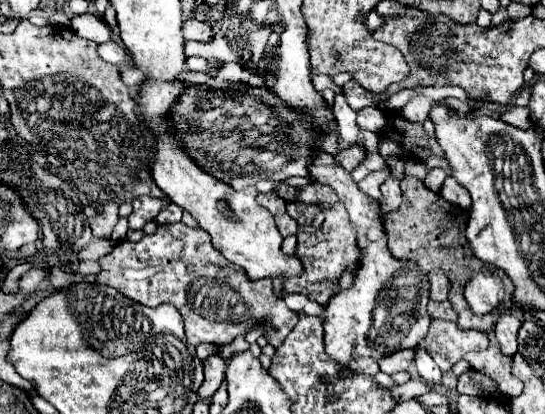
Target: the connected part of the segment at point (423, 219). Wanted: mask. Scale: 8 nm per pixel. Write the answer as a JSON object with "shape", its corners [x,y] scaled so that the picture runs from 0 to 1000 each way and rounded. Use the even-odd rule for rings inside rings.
{"shape":[[[741,428],[738,442],[738,490],[727,510],[716,510],[705,519],[705,548],[712,563],[712,601],[723,621],[734,626],[763,626],[767,640],[785,659],[800,645],[815,650],[815,659],[822,659],[826,674],[826,713],[822,722],[829,727],[837,756],[840,756],[840,790],[844,795],[873,795],[873,800],[895,800],[903,795],[903,785],[910,780],[910,771],[917,766],[917,756],[892,756],[892,761],[873,761],[866,756],[866,746],[859,742],[848,703],[859,684],[859,674],[877,659],[877,635],[884,635],[881,626],[873,626],[866,616],[866,606],[859,601],[855,572],[851,572],[851,543],[859,529],[859,514],[844,500],[826,495],[822,486],[815,486],[807,471],[793,466],[774,437],[767,432],[752,432]],[[738,563],[749,563],[749,582],[738,582]]]}

